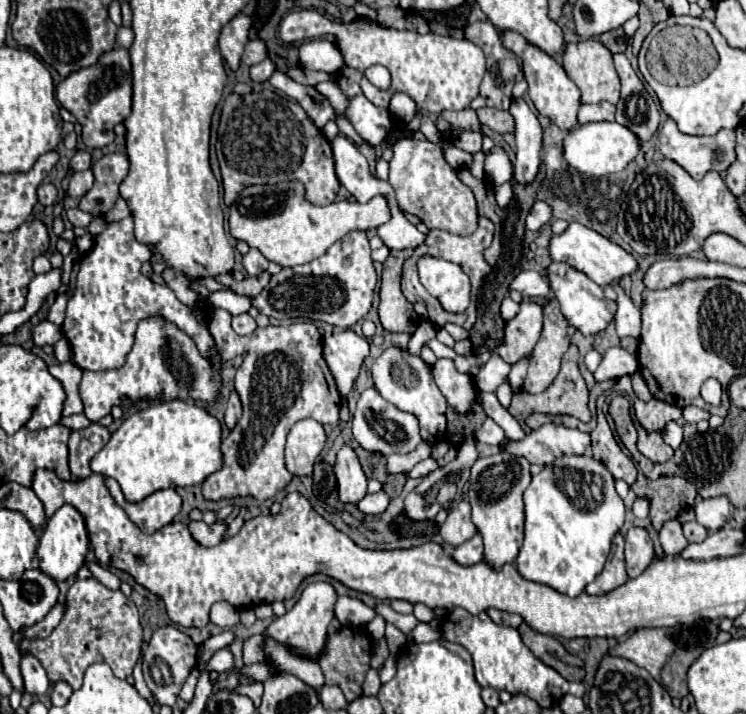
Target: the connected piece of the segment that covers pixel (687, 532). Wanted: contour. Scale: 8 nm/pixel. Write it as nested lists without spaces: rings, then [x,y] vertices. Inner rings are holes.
[[[690,521],[684,525],[684,537],[690,541],[690,543],[700,543],[704,541],[704,537],[708,537],[708,529],[704,529],[700,523],[696,521]]]

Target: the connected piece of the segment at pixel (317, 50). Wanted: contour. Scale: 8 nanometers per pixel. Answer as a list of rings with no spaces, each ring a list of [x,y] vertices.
[[[304,41],[298,47],[298,63],[302,69],[312,71],[326,71],[334,75],[338,69],[344,67],[344,59],[340,49],[330,41]]]

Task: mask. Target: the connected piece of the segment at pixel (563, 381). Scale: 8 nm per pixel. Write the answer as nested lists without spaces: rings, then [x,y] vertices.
[[[570,345],[570,349],[564,353],[562,357],[562,369],[560,373],[556,375],[556,379],[552,381],[552,385],[538,393],[538,395],[532,395],[532,393],[526,393],[526,391],[518,391],[514,393],[512,397],[512,403],[510,403],[510,409],[508,409],[516,421],[522,425],[522,429],[526,433],[530,433],[528,425],[526,425],[526,417],[530,413],[548,413],[548,415],[572,415],[580,421],[590,421],[590,409],[588,409],[588,389],[586,389],[586,383],[578,371],[578,347],[576,345]]]

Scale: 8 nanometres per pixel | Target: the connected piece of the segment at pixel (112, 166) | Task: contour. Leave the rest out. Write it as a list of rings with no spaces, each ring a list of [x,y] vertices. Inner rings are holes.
[[[108,153],[92,165],[94,187],[82,197],[80,209],[96,217],[106,215],[106,211],[118,199],[118,187],[128,175],[128,157],[124,153]]]

